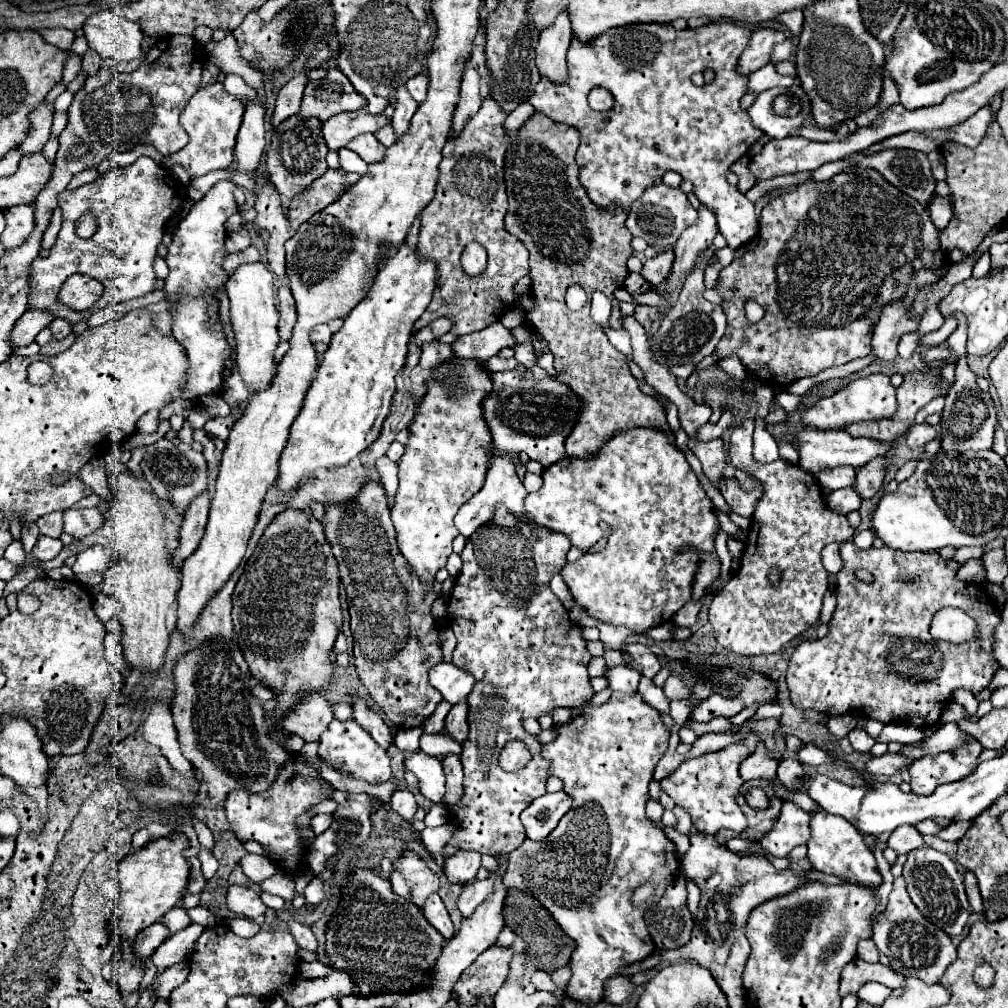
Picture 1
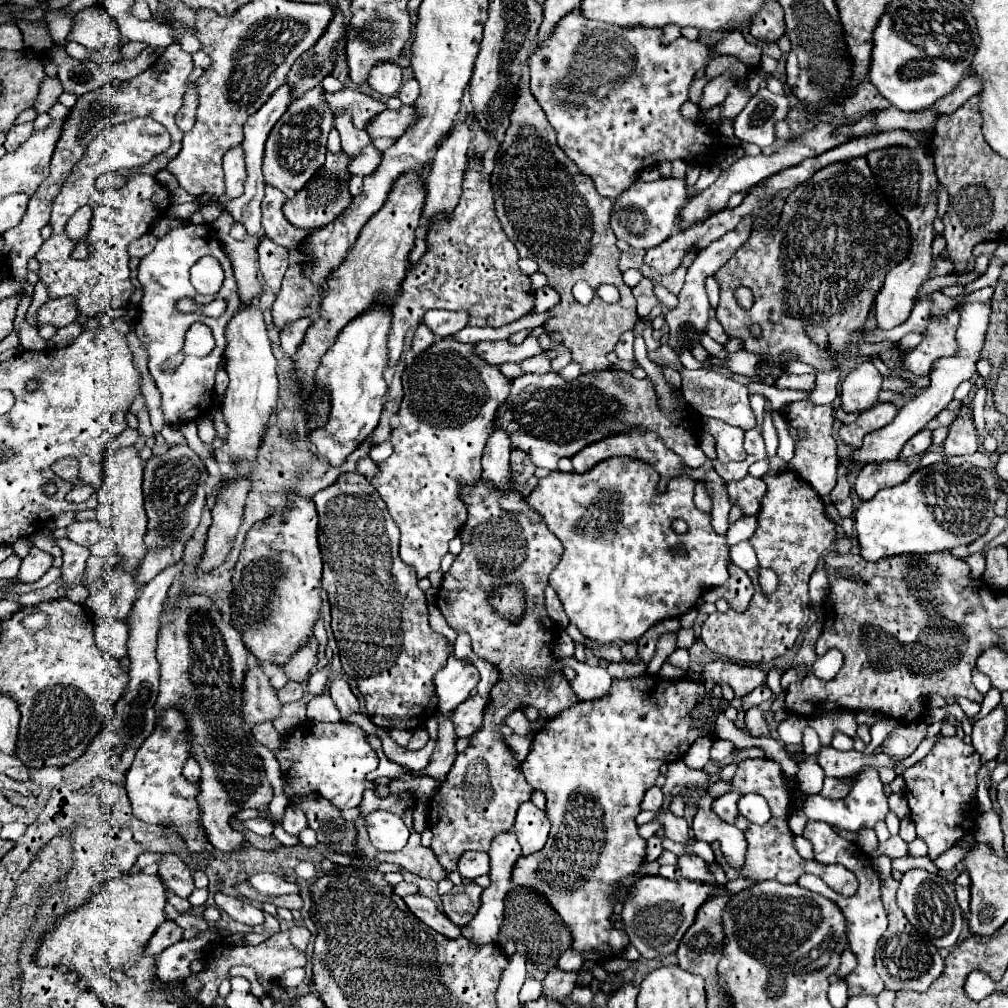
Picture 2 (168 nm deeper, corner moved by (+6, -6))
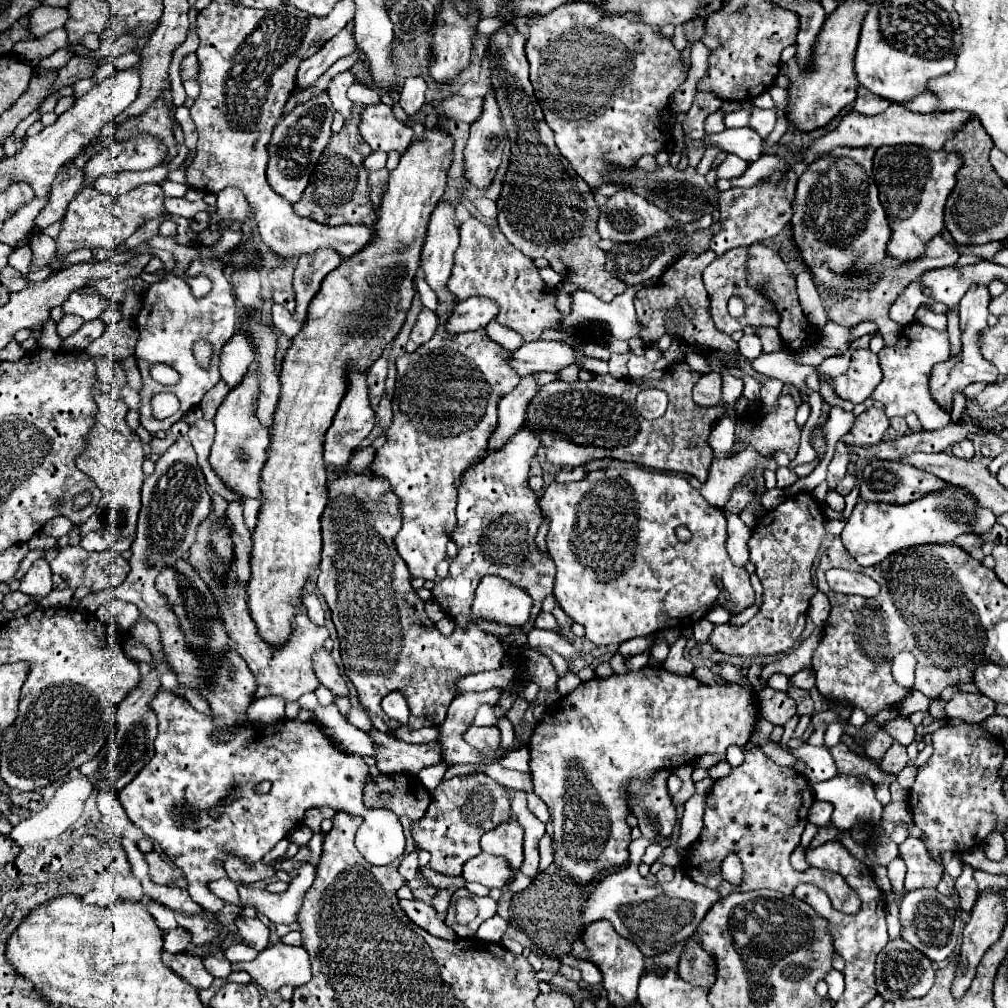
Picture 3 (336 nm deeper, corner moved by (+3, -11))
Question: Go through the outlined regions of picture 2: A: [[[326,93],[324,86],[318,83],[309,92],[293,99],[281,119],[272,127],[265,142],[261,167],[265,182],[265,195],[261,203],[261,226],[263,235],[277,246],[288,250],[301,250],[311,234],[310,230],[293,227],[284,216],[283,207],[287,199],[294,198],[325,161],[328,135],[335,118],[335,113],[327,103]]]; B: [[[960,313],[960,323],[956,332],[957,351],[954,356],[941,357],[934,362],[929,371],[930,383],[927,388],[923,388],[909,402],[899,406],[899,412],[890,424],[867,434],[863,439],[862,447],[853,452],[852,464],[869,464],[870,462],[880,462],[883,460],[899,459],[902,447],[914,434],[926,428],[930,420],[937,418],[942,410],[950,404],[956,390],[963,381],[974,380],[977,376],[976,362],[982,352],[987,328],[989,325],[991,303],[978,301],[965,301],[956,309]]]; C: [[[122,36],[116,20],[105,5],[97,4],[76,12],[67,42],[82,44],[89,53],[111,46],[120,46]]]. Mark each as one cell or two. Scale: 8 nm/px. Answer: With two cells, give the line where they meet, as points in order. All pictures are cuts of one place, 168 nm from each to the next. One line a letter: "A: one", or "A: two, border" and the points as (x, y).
A: two, border (265, 185), (273, 185), (287, 198)
B: one
C: one

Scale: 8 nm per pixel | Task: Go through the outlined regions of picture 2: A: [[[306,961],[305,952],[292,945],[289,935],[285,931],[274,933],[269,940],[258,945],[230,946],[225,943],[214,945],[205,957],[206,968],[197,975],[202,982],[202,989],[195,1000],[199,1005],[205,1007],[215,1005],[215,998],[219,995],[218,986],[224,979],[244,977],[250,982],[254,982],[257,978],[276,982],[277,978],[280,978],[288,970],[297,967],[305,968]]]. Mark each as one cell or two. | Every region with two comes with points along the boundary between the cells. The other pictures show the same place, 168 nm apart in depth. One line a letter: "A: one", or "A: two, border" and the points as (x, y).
A: two, border (229, 976), (228, 971), (234, 965), (243, 964), (250, 966), (258, 977)

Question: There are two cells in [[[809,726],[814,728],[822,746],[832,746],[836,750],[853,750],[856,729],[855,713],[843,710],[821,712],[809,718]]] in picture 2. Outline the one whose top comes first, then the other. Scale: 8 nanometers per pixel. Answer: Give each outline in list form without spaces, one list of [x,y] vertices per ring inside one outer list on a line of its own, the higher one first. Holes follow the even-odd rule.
[[[831,710],[829,712],[821,712],[809,718],[809,726],[814,728],[820,744],[828,746],[835,732],[842,732],[846,736],[854,739],[856,737],[856,729],[859,727],[856,723],[855,713],[843,710]]]
[[[835,732],[832,741],[829,744],[832,748],[840,751],[853,750],[854,740],[850,736],[846,736],[842,732]]]

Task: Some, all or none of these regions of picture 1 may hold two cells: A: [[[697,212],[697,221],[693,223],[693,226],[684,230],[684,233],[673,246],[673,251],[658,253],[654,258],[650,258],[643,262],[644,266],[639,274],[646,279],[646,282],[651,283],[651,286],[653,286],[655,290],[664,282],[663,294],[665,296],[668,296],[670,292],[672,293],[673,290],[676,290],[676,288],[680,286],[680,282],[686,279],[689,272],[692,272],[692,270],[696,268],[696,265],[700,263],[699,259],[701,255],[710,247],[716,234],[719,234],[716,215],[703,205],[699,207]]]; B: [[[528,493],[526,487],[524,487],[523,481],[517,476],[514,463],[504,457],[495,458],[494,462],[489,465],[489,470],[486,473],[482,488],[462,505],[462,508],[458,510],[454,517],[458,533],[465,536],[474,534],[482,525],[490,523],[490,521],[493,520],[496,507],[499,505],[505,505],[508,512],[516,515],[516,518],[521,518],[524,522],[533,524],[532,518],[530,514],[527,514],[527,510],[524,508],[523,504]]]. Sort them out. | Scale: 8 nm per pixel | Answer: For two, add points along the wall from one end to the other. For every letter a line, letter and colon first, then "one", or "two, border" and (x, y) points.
A: two, border (673, 251), (672, 263), (664, 281)
B: one

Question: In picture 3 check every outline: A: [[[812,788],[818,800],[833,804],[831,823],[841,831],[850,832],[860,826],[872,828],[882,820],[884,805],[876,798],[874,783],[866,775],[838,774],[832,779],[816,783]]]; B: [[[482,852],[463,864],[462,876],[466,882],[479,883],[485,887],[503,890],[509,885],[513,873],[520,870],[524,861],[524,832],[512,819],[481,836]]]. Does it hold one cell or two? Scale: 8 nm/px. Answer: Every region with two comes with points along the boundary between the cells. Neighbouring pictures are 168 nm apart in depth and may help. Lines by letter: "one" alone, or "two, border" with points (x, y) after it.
A: one
B: two, border (482, 852), (501, 856), (507, 862), (512, 873)

